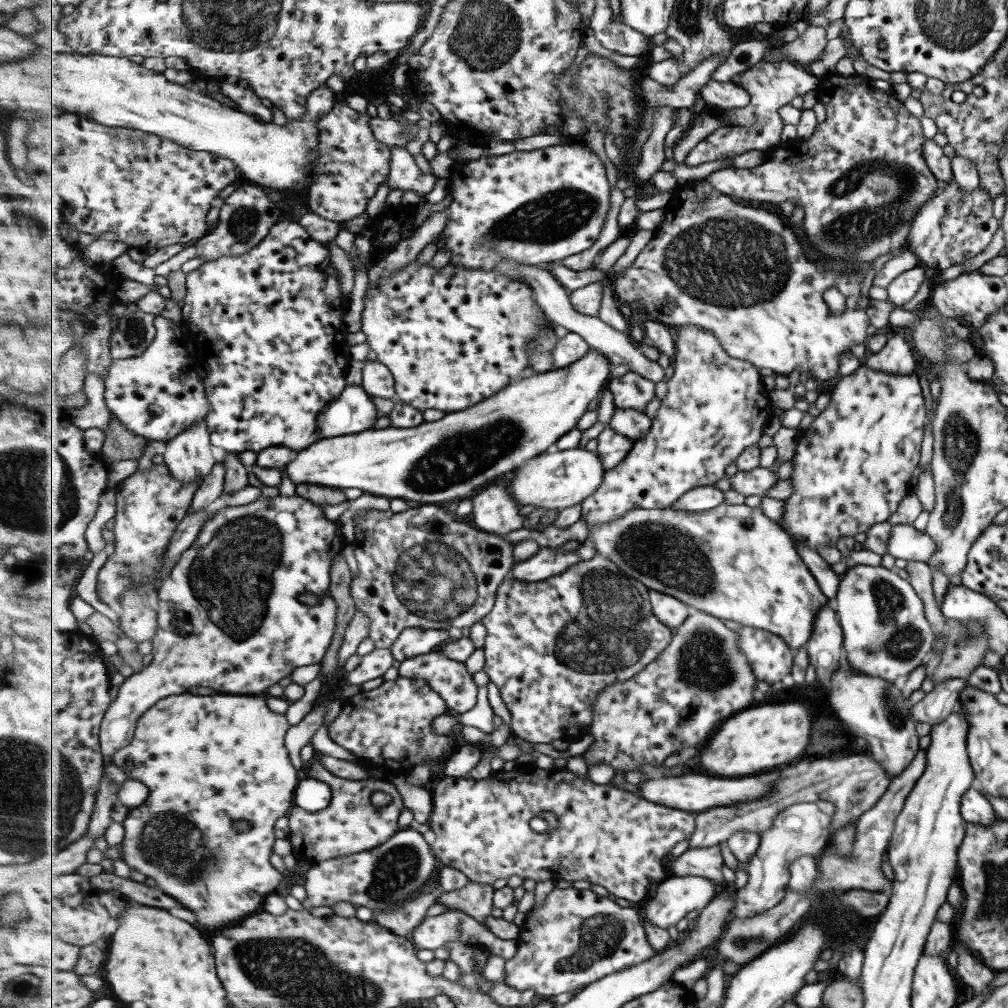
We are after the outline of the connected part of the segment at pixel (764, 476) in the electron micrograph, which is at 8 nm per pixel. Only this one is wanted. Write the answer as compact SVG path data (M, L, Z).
M756 467L756 470L748 472L740 470L728 478L733 489L745 496L766 496L778 482L782 482L778 478L778 473L770 467Z

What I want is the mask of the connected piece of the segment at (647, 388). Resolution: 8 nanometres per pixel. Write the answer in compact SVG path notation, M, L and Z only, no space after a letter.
M632 370L618 371L608 387L614 393L617 408L634 408L642 412L646 412L658 390L656 382Z

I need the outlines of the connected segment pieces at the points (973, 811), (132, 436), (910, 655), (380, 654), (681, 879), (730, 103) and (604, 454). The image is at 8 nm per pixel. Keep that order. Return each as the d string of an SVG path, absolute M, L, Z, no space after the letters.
M974 785L962 795L961 815L965 823L990 826L997 819L993 806Z
M113 416L111 427L105 430L107 439L101 455L110 458L112 462L120 460L139 461L145 456L151 441L144 436L138 436L121 420Z
M855 565L842 574L838 592L833 600L838 622L843 628L843 646L849 666L868 676L879 676L894 683L898 676L906 676L927 661L935 636L925 617L924 603L913 586L901 578L896 569L878 566Z
M377 648L372 654L361 658L361 663L347 673L347 680L352 685L366 684L370 680L382 678L390 668L394 668L396 658L391 648Z
M669 876L645 908L646 919L660 928L672 928L690 912L712 904L720 886L705 876Z
M710 81L702 90L702 96L708 103L715 103L725 110L746 109L752 102L753 96L734 81Z
M611 426L604 430L600 438L597 438L597 442L597 453L602 457L607 471L620 466L631 455L635 447L635 440L620 434Z

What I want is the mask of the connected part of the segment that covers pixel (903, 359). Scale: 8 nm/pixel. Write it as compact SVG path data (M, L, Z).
M895 331L893 338L887 340L878 353L867 355L864 365L888 374L913 374L916 363L919 362L914 358L910 344L904 340L902 334L899 336Z

